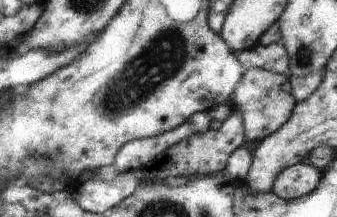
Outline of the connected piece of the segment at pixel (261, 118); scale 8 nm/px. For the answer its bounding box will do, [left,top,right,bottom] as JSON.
[232,68,295,142]

